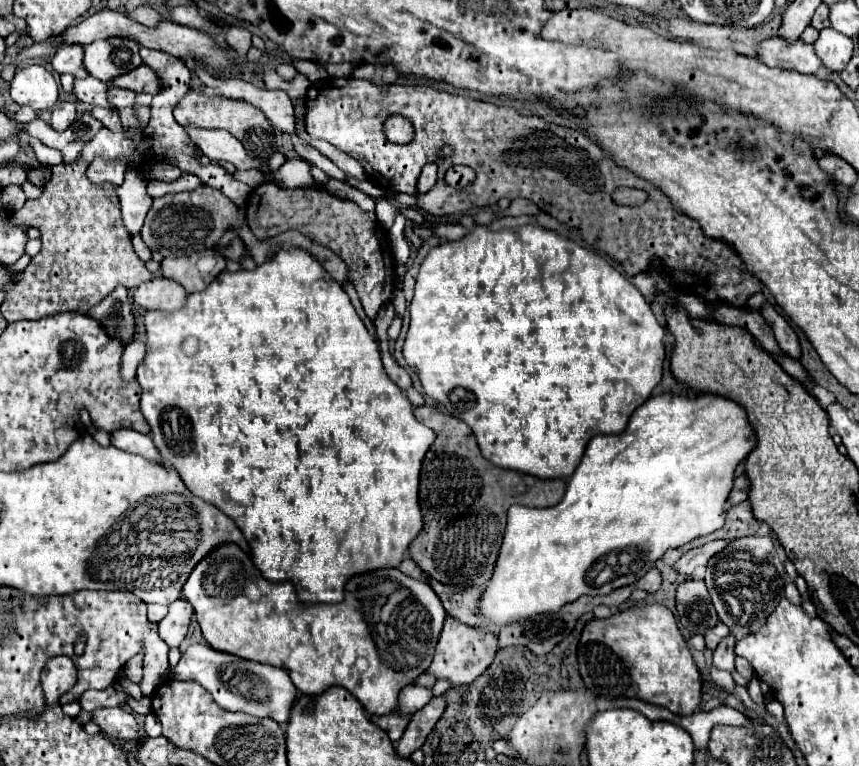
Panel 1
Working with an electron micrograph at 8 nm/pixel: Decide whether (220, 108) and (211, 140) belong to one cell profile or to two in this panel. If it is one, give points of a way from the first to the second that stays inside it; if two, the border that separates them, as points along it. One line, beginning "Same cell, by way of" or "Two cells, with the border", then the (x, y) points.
Two cells, with the border (186, 128), (198, 127), (199, 129), (228, 131), (233, 137), (241, 141), (243, 147), (250, 154), (263, 159), (270, 159)

